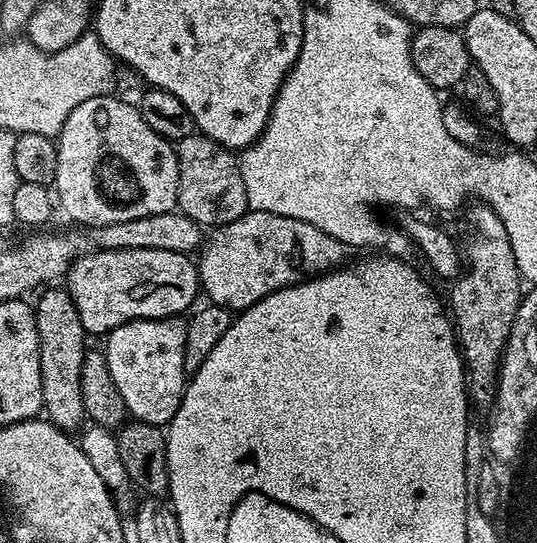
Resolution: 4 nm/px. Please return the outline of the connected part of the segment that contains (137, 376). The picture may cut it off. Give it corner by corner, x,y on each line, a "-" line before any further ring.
180,317
141,318
138,322
128,322
110,330
104,342
103,353
107,360
107,368
111,368
111,380
115,380
115,388
119,388
119,396
123,396
126,411
138,422
146,422
162,428
168,427
175,412
179,412
179,404
183,400
187,385
183,364
185,322

